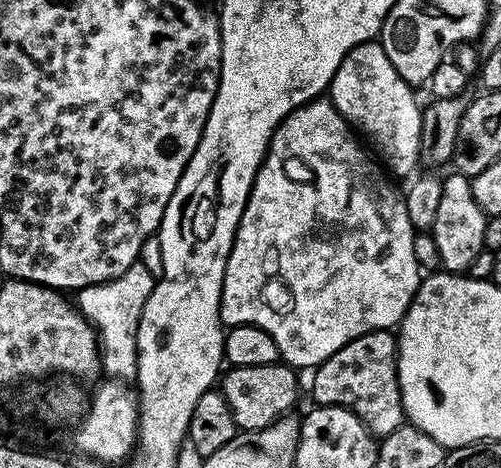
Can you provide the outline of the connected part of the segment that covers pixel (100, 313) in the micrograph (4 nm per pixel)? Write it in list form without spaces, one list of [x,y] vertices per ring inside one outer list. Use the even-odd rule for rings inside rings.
[[[136,263],[121,275],[96,285],[78,290],[77,308],[86,317],[88,323],[95,328],[99,339],[99,356],[101,369],[108,378],[118,379],[123,383],[135,381],[137,375],[137,327],[141,323],[141,311],[145,307],[145,299],[153,291],[157,277],[153,272]]]

